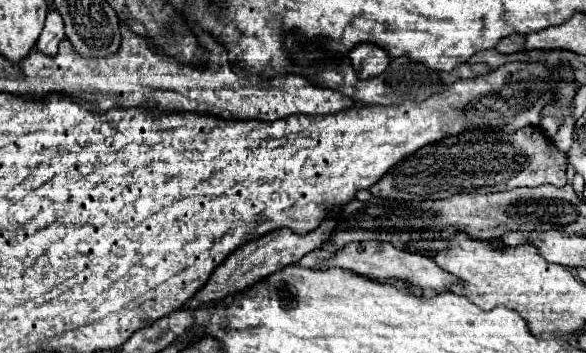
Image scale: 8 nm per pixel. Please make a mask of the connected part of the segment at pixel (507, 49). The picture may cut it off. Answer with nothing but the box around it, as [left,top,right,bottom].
[496,35,526,53]

